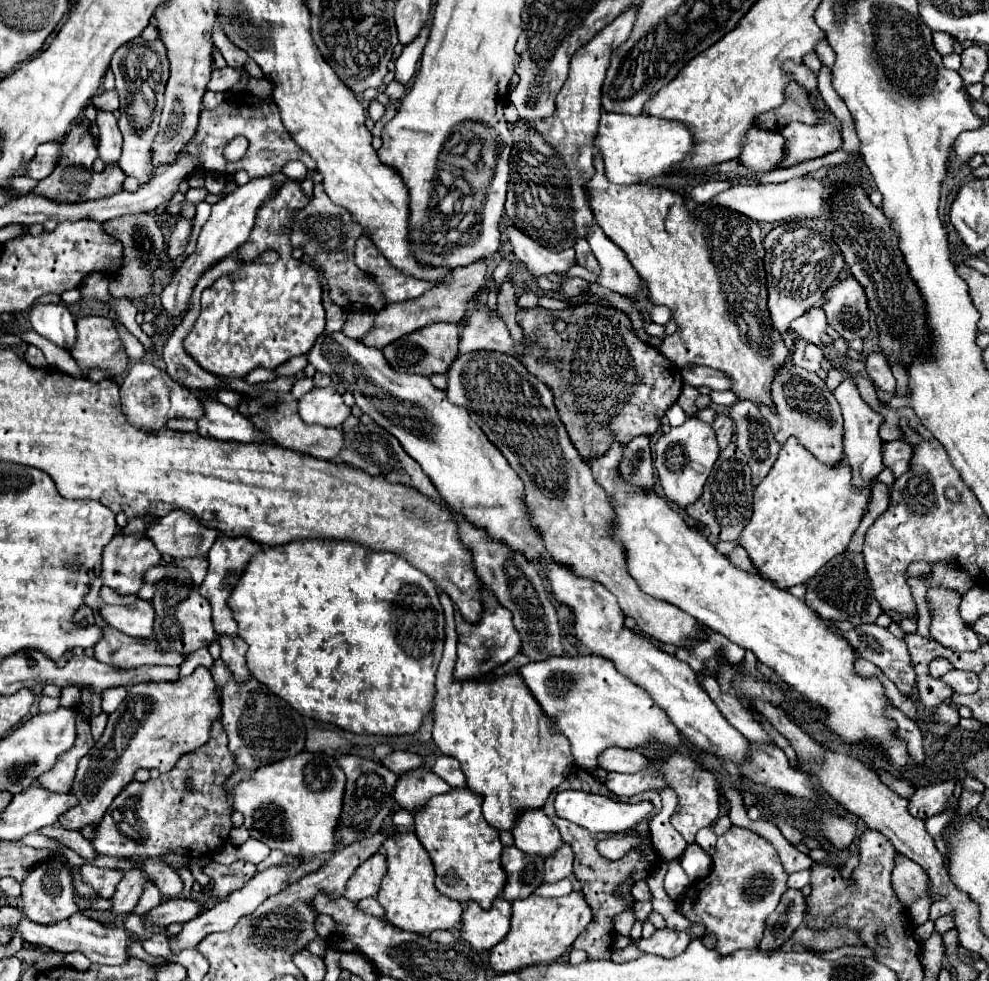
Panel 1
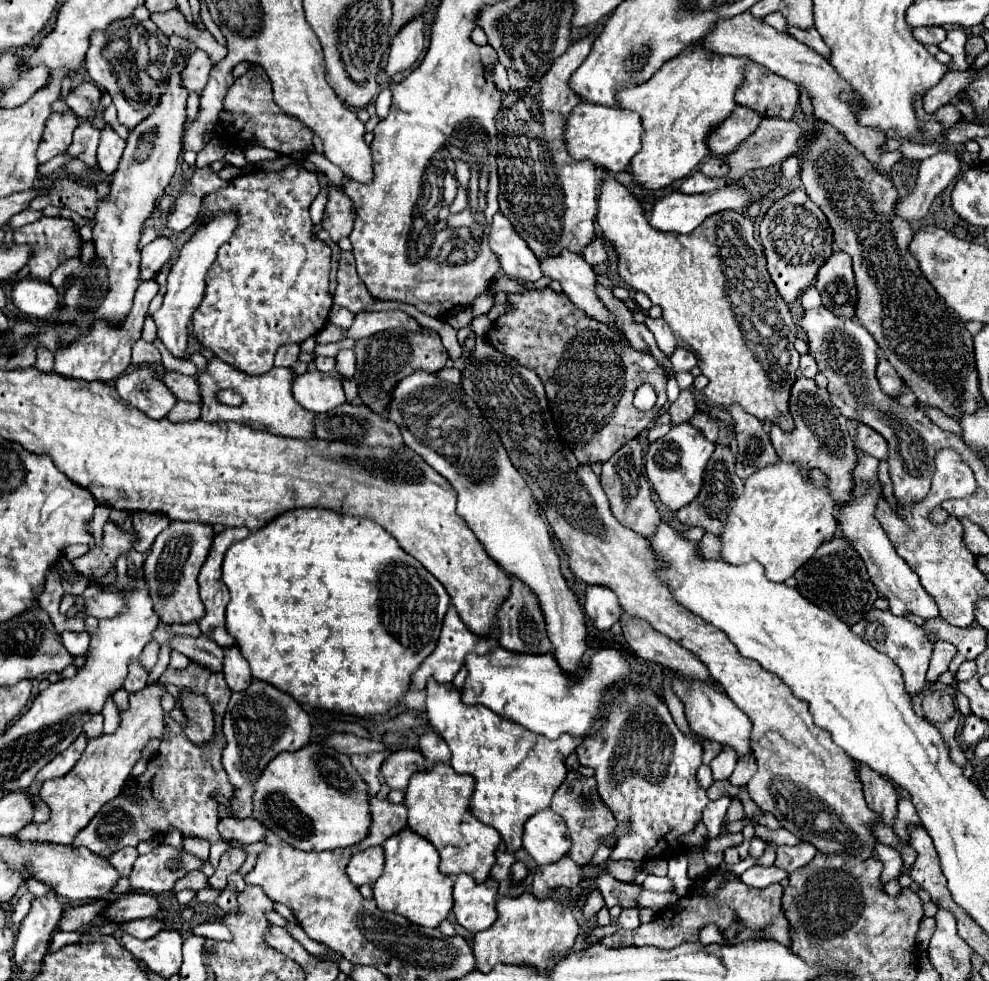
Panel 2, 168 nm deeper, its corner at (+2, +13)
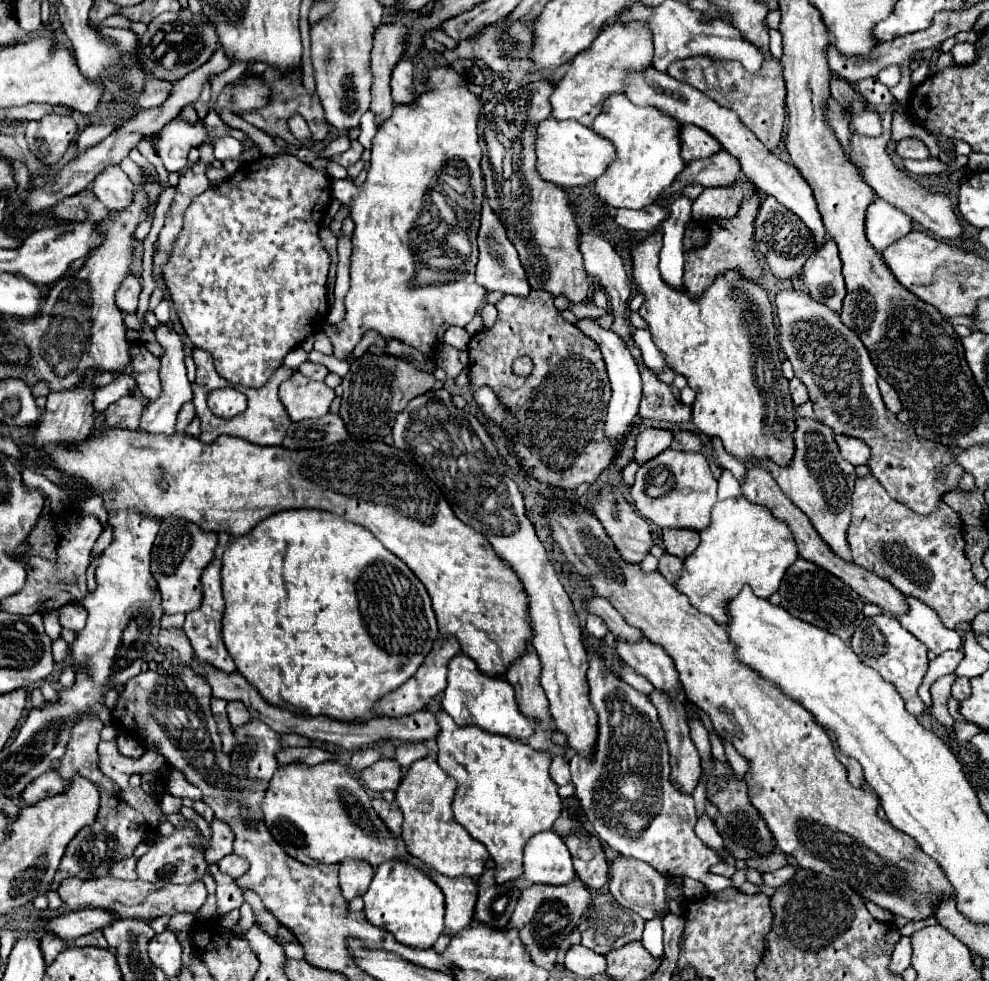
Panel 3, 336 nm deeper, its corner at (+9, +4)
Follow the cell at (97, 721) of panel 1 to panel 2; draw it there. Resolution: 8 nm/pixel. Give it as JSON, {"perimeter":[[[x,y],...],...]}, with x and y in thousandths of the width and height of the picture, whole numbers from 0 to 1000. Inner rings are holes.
{"perimeter":[[[102,728],[94,730],[94,734],[90,734],[90,738],[86,738],[84,748],[88,750],[88,754],[94,754],[94,752],[102,750],[104,748],[104,730]]]}

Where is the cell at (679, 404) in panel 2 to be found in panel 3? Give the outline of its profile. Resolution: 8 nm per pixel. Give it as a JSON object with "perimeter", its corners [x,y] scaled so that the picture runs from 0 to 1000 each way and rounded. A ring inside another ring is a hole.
{"perimeter":[[[663,435],[649,437],[643,445],[641,468],[645,472],[653,472],[657,466],[663,466],[665,462],[669,462],[669,458],[677,456],[679,448],[681,448],[681,441],[675,437],[663,437]]]}

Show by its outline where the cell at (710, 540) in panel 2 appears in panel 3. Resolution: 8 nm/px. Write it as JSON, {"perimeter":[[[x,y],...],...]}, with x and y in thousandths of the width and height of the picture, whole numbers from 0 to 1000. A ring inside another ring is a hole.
{"perimeter":[[[673,564],[671,568],[667,568],[665,582],[667,582],[677,594],[686,594],[688,584],[690,584],[690,576],[692,576],[692,570],[686,570],[686,568]]]}

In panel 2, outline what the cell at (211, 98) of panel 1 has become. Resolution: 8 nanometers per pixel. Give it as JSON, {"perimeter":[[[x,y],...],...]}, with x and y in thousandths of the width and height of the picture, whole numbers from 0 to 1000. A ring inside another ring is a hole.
{"perimeter":[[[194,94],[189,101],[189,119],[190,122],[186,127],[186,134],[189,133],[191,127],[198,121],[201,110],[202,99],[199,95]]]}

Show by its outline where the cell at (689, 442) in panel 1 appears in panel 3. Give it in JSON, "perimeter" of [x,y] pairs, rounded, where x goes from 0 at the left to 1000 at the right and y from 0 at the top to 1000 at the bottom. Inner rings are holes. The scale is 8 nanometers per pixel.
{"perimeter":[[[673,458],[661,468],[647,474],[637,507],[643,519],[665,537],[692,537],[710,541],[718,533],[718,519],[724,513],[724,488],[718,482],[716,470],[710,462],[694,462]]]}

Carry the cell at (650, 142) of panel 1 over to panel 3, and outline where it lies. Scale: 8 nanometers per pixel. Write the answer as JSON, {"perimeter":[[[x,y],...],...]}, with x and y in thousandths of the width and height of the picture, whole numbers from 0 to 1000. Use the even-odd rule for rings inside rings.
{"perimeter":[[[560,119],[544,125],[542,158],[542,172],[548,178],[548,182],[560,185],[568,191],[599,189],[617,170],[617,166],[623,164],[621,148],[613,140],[605,138],[599,129],[593,129],[580,121],[564,123]]]}

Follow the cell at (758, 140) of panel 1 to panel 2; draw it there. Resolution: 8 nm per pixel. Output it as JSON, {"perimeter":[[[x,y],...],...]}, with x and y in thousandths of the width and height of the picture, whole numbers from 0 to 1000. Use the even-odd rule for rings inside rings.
{"perimeter":[[[745,108],[743,114],[739,114],[733,120],[733,126],[729,126],[729,130],[725,130],[721,139],[717,139],[715,145],[719,157],[723,159],[739,157],[741,151],[745,151],[755,139],[761,137],[761,133],[765,133],[767,124],[769,124],[767,116],[763,116],[753,108]]]}

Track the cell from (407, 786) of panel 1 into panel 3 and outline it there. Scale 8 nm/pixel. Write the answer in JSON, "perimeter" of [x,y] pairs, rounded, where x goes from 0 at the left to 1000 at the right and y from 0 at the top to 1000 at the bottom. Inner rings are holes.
{"perimeter":[[[384,774],[378,780],[370,782],[364,788],[364,792],[366,792],[366,796],[370,798],[372,804],[388,808],[388,806],[400,806],[402,804],[402,800],[404,800],[404,796],[408,792],[408,786],[402,780],[402,776]]]}

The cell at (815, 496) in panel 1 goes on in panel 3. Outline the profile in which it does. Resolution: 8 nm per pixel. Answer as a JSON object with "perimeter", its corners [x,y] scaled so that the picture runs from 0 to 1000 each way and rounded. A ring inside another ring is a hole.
{"perimeter":[[[750,505],[726,511],[720,519],[720,531],[708,547],[706,560],[692,572],[692,582],[684,600],[696,607],[706,623],[722,629],[728,637],[734,635],[734,613],[742,609],[750,596],[756,594],[766,609],[779,609],[787,600],[795,580],[807,568],[797,533],[785,529],[772,515],[764,515]]]}

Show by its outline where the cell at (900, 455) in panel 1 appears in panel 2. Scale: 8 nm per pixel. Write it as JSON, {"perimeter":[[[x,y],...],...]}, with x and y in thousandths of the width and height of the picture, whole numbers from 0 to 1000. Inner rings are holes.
{"perimeter":[[[875,432],[865,434],[865,457],[869,461],[877,461],[879,465],[885,465],[889,469],[897,467],[897,451],[891,442],[887,442],[883,436]]]}

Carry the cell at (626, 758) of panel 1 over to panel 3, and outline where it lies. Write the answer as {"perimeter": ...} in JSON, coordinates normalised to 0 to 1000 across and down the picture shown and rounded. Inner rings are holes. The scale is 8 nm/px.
{"perimeter":[[[445,723],[441,727],[443,735],[443,780],[451,790],[455,790],[461,798],[461,810],[459,810],[459,833],[461,837],[485,859],[491,861],[497,876],[502,878],[502,898],[512,900],[518,896],[524,896],[528,892],[528,865],[536,851],[544,847],[558,845],[558,839],[566,833],[566,810],[564,800],[558,796],[554,784],[558,778],[558,770],[554,766],[542,766],[532,757],[526,757],[522,753],[516,753],[512,749],[495,749],[479,739],[465,741],[459,737],[455,729]]]}

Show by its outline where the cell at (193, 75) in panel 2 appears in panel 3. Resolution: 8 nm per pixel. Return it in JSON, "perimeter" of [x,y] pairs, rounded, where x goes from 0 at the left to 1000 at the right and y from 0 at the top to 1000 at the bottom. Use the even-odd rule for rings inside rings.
{"perimeter":[[[152,81],[148,85],[148,89],[144,91],[144,95],[140,97],[140,107],[144,111],[156,111],[156,109],[162,109],[170,99],[172,99],[172,93],[174,93],[174,83],[162,83],[162,81]]]}

